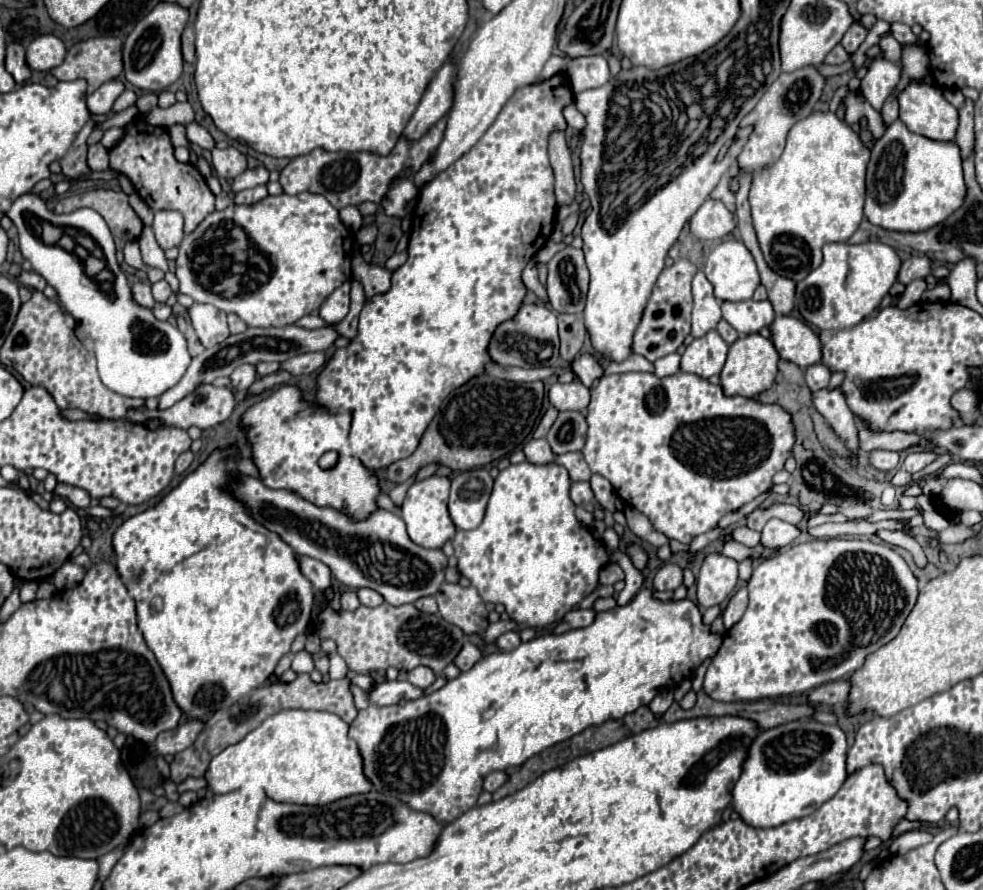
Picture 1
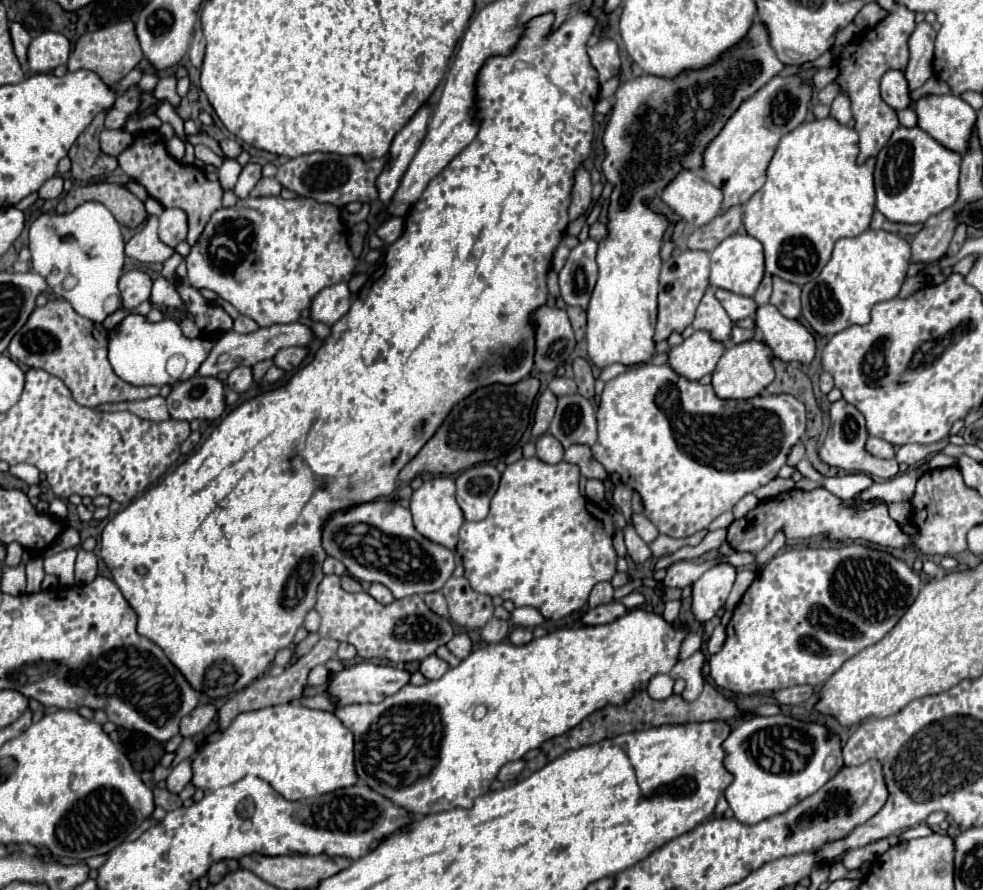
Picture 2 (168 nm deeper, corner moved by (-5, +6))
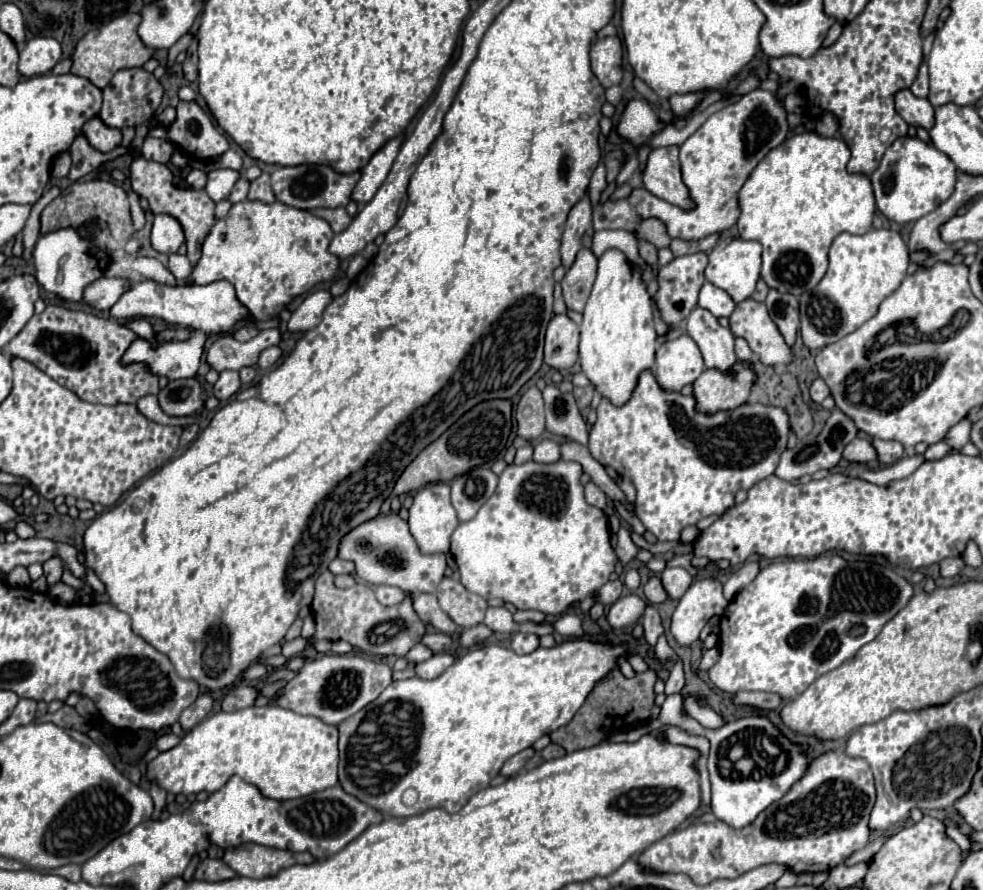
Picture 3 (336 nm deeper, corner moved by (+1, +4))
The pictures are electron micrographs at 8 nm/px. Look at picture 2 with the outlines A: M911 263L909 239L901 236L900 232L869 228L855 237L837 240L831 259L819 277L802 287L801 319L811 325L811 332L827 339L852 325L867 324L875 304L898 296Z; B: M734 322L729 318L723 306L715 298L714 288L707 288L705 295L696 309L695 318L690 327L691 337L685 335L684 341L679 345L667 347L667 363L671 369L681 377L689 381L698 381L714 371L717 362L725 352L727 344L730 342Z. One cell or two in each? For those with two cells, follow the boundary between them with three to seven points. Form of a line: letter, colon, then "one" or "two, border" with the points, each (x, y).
A: one
B: two, border (691, 331), (694, 329), (704, 330), (716, 342), (723, 342), (726, 345)

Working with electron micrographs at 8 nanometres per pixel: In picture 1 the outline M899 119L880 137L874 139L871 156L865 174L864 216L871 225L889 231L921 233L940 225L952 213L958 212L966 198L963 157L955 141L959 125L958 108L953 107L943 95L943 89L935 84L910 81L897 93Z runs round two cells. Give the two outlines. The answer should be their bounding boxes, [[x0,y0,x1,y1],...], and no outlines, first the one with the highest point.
[[897,81,959,141],[864,119,967,233]]

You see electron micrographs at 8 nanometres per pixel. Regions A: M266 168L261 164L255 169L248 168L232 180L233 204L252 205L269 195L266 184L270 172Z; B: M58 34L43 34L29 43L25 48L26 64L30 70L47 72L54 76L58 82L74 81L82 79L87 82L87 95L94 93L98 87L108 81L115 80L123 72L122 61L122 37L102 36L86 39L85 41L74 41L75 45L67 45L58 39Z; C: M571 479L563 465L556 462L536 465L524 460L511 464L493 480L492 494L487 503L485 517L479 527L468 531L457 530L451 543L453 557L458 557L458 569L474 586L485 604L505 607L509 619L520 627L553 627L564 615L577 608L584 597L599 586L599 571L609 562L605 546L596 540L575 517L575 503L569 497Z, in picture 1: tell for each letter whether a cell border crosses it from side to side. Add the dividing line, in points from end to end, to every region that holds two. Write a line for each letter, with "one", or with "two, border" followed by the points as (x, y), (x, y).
A: two, border (265, 186), (258, 184), (238, 190), (234, 194)
B: two, border (68, 45), (62, 62), (53, 66), (48, 72)
C: one

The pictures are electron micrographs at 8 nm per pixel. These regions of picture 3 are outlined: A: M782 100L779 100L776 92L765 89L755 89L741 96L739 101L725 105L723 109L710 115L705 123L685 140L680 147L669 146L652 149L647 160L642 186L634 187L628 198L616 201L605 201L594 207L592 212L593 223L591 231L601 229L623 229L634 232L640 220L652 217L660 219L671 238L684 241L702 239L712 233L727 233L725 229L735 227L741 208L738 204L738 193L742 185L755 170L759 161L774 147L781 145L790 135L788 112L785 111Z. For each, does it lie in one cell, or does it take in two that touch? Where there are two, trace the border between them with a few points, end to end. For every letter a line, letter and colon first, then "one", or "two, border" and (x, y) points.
A: two, border (680, 147), (677, 158), (682, 182), (689, 191), (693, 207), (686, 211), (641, 186)

